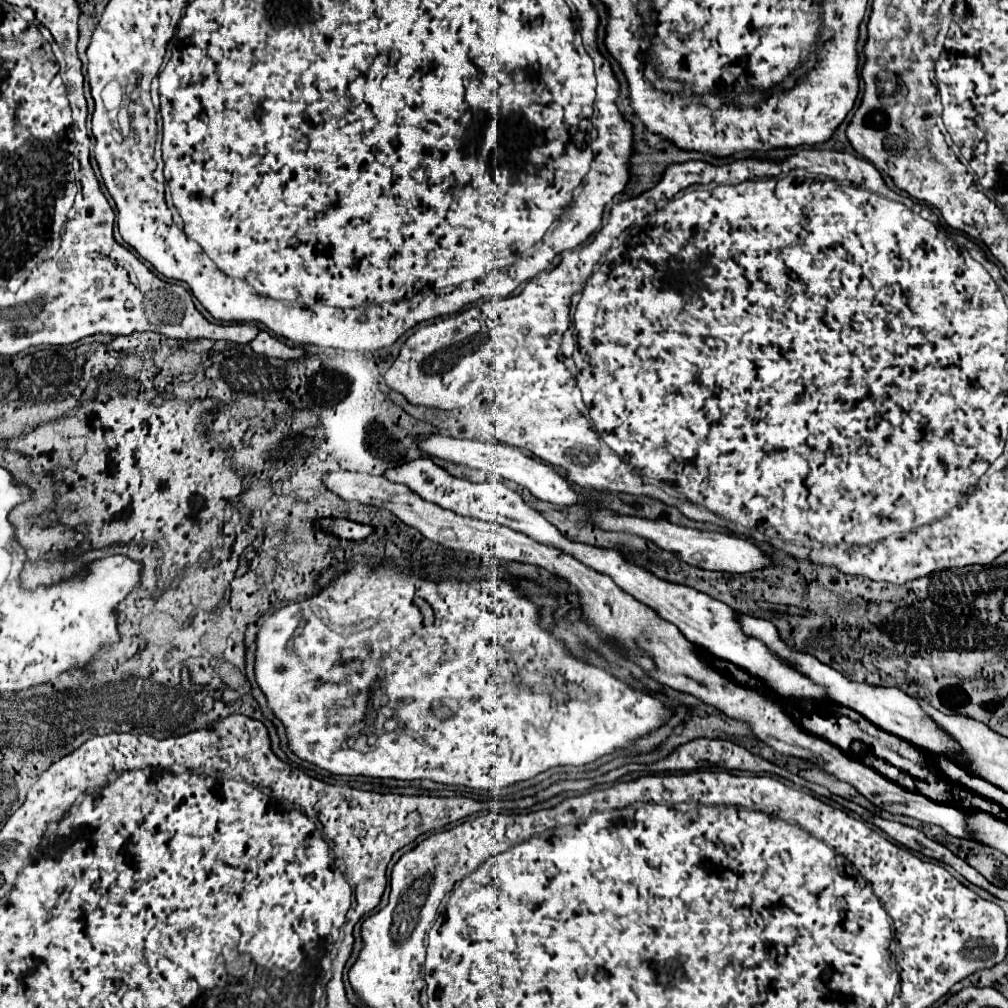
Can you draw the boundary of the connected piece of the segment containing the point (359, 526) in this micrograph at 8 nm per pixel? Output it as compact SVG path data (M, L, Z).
M350 521L350 535L348 539L350 541L360 541L360 539L366 539L368 535L374 533L374 527L372 525L364 525L364 523L356 523L356 521Z

